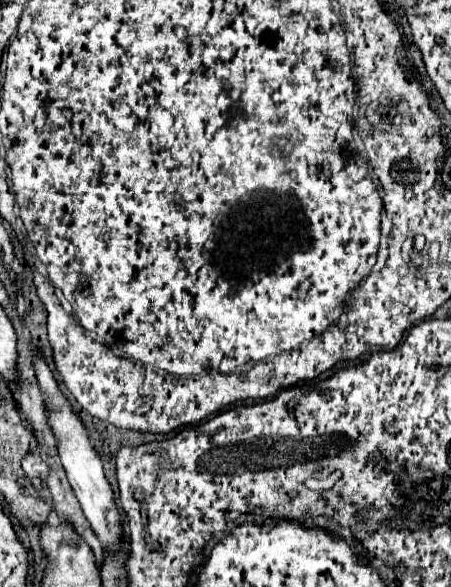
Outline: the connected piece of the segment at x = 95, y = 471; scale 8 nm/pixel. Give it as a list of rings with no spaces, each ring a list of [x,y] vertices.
[[[33,346],[33,352],[35,352],[33,370],[35,370],[35,376],[37,376],[39,390],[43,394],[45,408],[47,408],[47,424],[49,424],[49,428],[51,428],[55,440],[57,440],[57,452],[59,452],[59,458],[61,458],[65,472],[67,472],[69,484],[73,486],[77,500],[81,502],[81,508],[83,508],[87,520],[91,522],[91,528],[95,530],[101,546],[109,548],[109,550],[117,550],[117,544],[119,544],[119,538],[121,538],[121,518],[119,518],[117,506],[113,502],[113,490],[111,490],[109,482],[105,480],[101,460],[99,460],[93,444],[89,440],[87,428],[83,426],[81,418],[73,412],[67,396],[59,390],[59,384],[57,384],[53,372],[51,372],[51,368],[45,362],[41,348]]]

